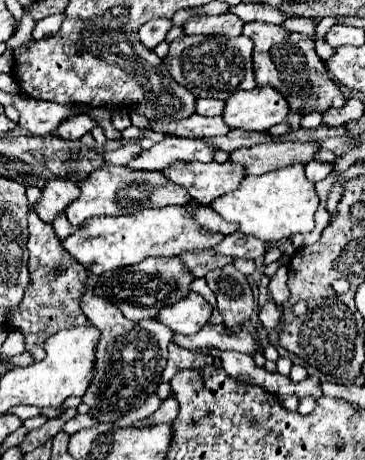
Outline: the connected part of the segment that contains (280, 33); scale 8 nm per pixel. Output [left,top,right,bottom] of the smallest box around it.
[243,22,345,112]

